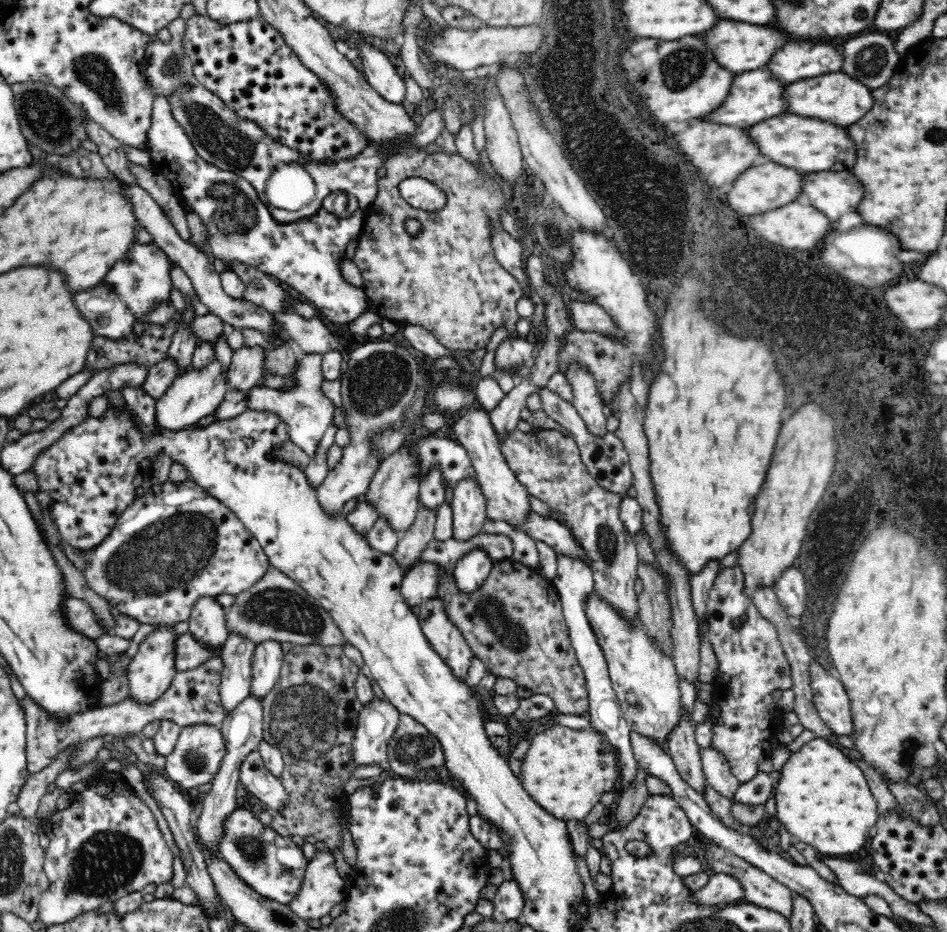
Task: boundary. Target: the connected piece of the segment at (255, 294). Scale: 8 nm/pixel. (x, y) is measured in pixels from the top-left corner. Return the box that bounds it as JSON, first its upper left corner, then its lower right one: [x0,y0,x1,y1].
[233,264,285,313]

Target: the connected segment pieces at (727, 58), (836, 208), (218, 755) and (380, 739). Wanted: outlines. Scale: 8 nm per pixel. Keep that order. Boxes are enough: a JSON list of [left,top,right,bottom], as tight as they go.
[[701,20,788,75],[802,172,862,221],[166,724,226,790],[352,698,401,770]]

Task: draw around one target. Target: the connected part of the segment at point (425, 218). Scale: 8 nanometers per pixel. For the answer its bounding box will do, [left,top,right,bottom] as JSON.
[354,147,524,351]

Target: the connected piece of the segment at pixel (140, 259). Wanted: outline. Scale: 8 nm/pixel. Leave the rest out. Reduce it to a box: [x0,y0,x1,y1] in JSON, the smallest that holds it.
[100,240,176,321]

